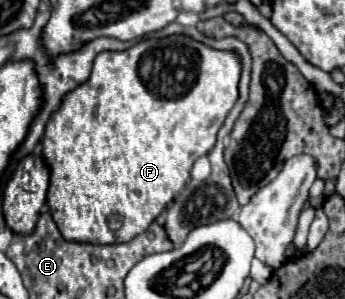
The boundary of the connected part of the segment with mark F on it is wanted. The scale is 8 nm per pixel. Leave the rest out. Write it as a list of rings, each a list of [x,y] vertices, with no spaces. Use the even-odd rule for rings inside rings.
[[[169,35],[161,39],[143,39],[135,43],[131,49],[119,51],[119,53],[99,53],[93,63],[91,77],[69,91],[61,107],[51,115],[49,127],[45,127],[43,135],[43,157],[49,165],[51,171],[51,181],[49,181],[49,191],[47,191],[47,203],[49,211],[53,215],[53,221],[57,223],[61,235],[67,241],[87,241],[87,243],[125,243],[133,239],[135,235],[143,233],[157,217],[159,213],[167,207],[167,203],[173,199],[173,195],[189,181],[191,177],[191,167],[197,157],[207,155],[215,141],[217,141],[217,131],[223,127],[227,113],[235,105],[239,97],[239,77],[241,77],[241,57],[235,51],[219,51],[213,49],[201,41],[193,41],[187,35]],[[111,215],[123,215],[123,227],[119,231],[109,229],[109,217]]]

